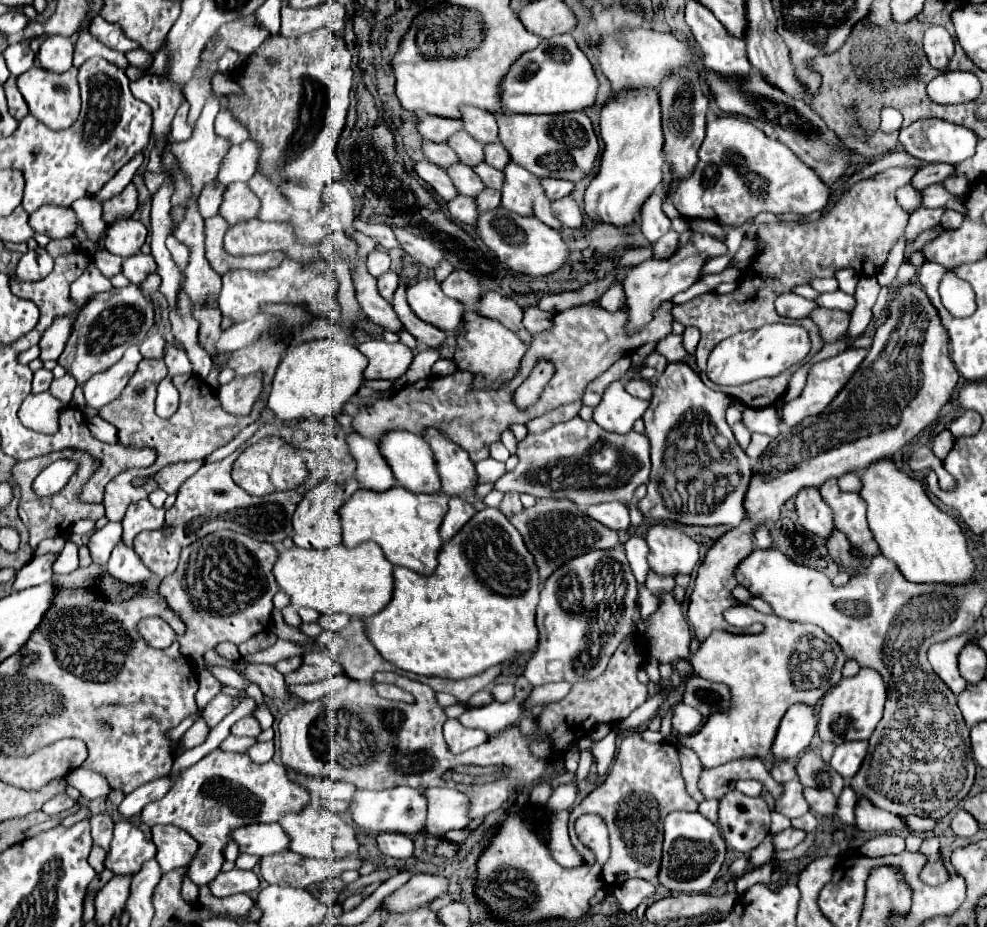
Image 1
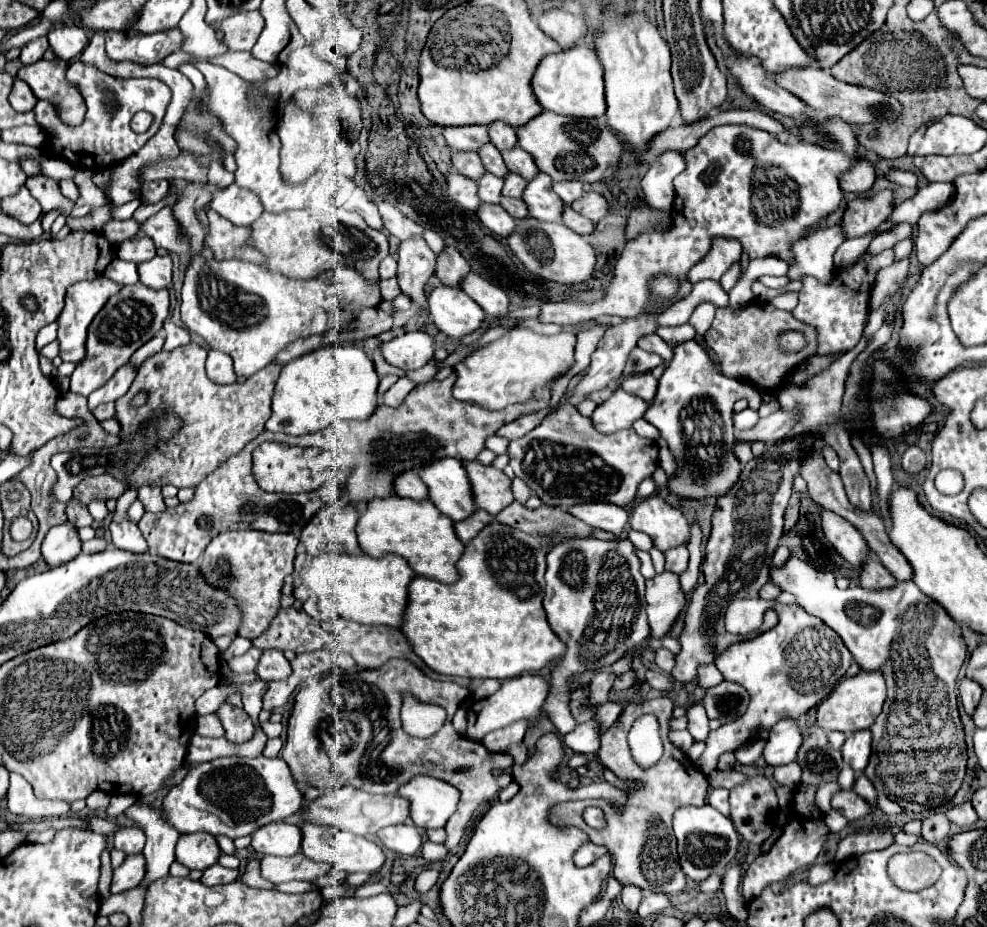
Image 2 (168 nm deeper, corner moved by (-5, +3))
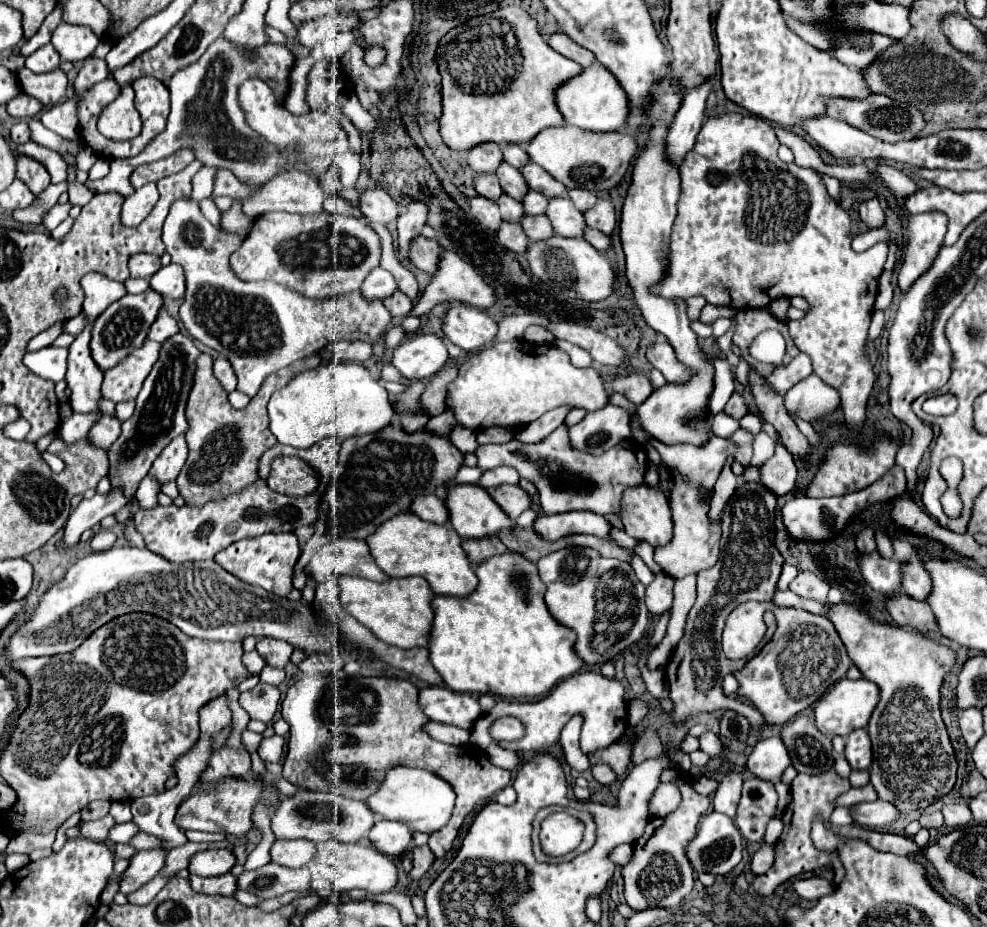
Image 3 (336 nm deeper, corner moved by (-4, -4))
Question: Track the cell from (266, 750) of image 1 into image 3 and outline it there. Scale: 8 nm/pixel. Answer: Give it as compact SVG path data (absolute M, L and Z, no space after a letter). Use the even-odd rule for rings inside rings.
M272 736L272 738L264 738L258 746L258 756L264 762L280 762L282 758L282 748L284 748L284 740L280 736Z

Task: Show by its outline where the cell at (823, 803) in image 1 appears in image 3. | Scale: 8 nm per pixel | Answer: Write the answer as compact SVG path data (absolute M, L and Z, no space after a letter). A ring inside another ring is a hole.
M876 800L870 804L856 804L852 818L856 824L860 824L864 828L884 830L898 820L898 814L900 812L898 812L898 808L894 808L894 804L884 802L884 800Z

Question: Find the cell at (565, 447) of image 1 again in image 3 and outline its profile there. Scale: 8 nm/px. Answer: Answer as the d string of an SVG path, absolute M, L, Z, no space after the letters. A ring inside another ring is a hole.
M564 424L538 444L522 444L518 440L510 440L504 444L480 444L474 454L478 456L478 466L482 470L512 466L520 472L522 478L536 482L540 504L546 514L572 510L588 510L602 516L616 514L620 512L620 500L624 490L642 484L648 466L646 448L636 440L624 440L602 456L578 452L570 446L568 428Z

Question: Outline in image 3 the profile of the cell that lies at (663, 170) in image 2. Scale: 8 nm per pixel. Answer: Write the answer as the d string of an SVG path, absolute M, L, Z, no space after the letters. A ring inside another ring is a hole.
M706 80L700 86L694 86L686 92L680 110L674 116L674 122L668 130L668 156L670 160L680 166L688 150L692 150L696 142L696 134L702 128L704 120L704 104L712 90L712 82Z

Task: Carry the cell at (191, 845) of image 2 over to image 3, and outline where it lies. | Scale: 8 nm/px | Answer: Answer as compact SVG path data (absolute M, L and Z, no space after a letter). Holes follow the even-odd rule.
M230 848L202 850L192 856L188 870L198 876L222 876L228 874L236 864L236 856Z

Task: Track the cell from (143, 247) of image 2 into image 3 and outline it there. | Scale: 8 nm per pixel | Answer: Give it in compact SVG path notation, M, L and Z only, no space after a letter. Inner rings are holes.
M136 254L134 258L130 258L128 266L130 266L130 278L150 278L162 268L160 258L152 254Z

